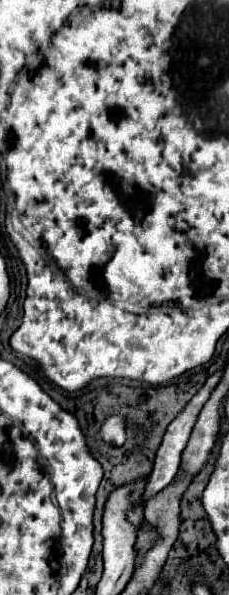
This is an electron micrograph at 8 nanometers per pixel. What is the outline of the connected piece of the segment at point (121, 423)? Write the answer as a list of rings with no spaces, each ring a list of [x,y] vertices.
[[[119,415],[107,417],[101,427],[101,437],[113,447],[121,447],[125,443],[125,419]]]

